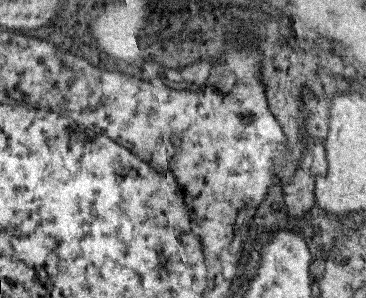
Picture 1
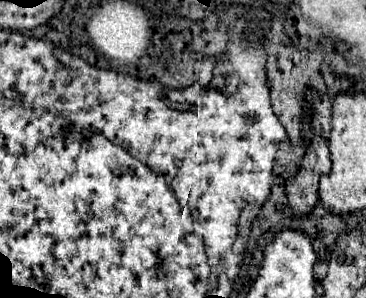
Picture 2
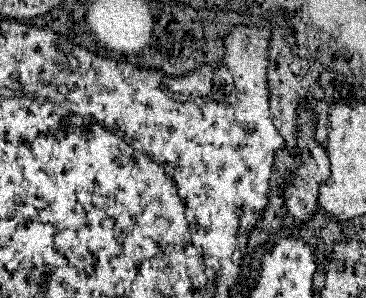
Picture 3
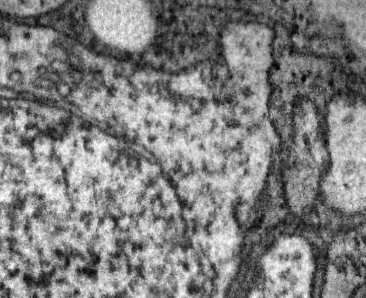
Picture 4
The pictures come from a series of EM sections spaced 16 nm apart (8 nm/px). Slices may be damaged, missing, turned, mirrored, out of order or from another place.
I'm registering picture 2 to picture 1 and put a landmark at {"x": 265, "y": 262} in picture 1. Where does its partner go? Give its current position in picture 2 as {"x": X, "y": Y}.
{"x": 269, "y": 263}

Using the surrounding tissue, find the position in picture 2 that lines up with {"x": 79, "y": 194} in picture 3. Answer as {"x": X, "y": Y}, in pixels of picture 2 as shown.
{"x": 78, "y": 204}

